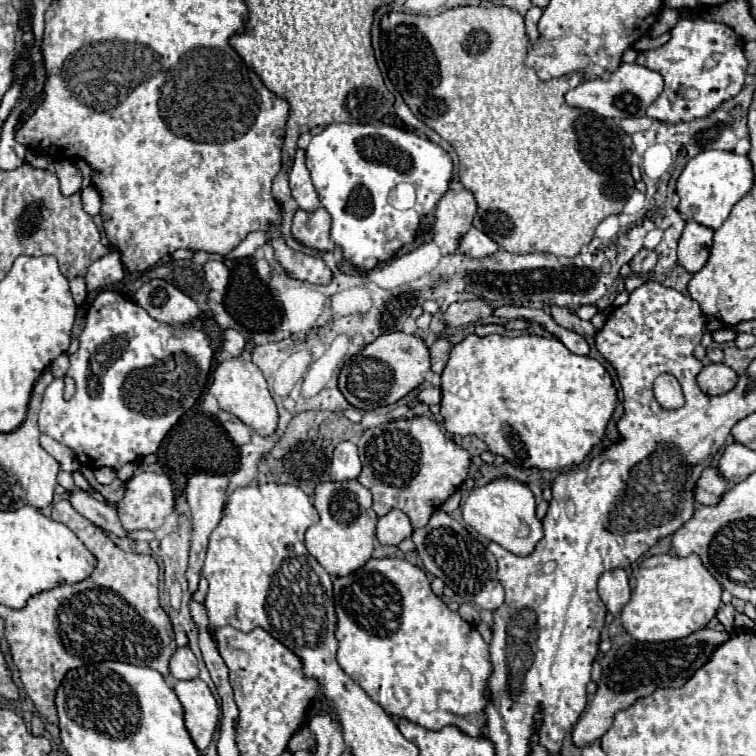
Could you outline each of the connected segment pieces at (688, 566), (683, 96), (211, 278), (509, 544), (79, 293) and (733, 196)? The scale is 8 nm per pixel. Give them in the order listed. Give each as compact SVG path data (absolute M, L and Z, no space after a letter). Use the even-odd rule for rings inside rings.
M654 555L644 558L630 576L630 601L622 607L622 627L630 637L644 643L676 641L704 629L720 607L722 585L702 565L698 555Z
M682 17L670 35L672 37L666 45L640 53L636 59L638 65L654 69L664 77L662 97L650 105L646 111L648 117L660 119L664 123L692 121L694 117L706 117L706 113L712 113L722 101L728 101L740 93L744 87L748 61L742 53L740 39L728 25L702 21L700 17ZM708 57L716 59L718 65L712 71L702 73L702 65Z
M208 261L204 265L204 273L206 273L206 281L210 285L210 289L214 291L224 291L230 279L230 271L224 265L224 261Z
M508 475L494 477L490 483L472 489L468 499L462 505L462 517L482 537L502 545L506 551L520 555L520 557L530 555L536 543L544 537L542 523L536 517L534 493L522 481L508 477Z
M74 277L74 279L70 281L70 291L72 291L74 301L76 301L78 305L82 305L82 303L84 303L84 299L86 299L86 295L88 295L86 281L84 281L82 277Z
M716 149L702 151L686 163L684 171L678 177L676 183L676 191L680 195L678 211L688 219L718 229L730 215L732 207L744 195L750 193L752 185L754 185L754 171L748 155L736 155L734 151L716 151Z

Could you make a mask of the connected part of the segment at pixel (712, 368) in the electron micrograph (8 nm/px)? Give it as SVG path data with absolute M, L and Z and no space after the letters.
M710 363L698 375L698 385L708 395L728 393L736 385L736 381L738 381L736 371L724 363Z

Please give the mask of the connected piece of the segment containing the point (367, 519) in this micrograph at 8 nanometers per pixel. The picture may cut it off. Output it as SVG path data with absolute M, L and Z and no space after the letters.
M356 479L344 483L320 483L314 491L314 507L320 521L306 531L306 549L310 555L316 557L332 577L346 577L366 565L374 553L374 529L378 521L378 515L372 509L370 491Z

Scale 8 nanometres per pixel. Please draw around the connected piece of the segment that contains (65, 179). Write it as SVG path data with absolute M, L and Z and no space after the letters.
M56 161L54 171L60 179L60 193L64 197L70 197L82 189L82 173L70 161Z

